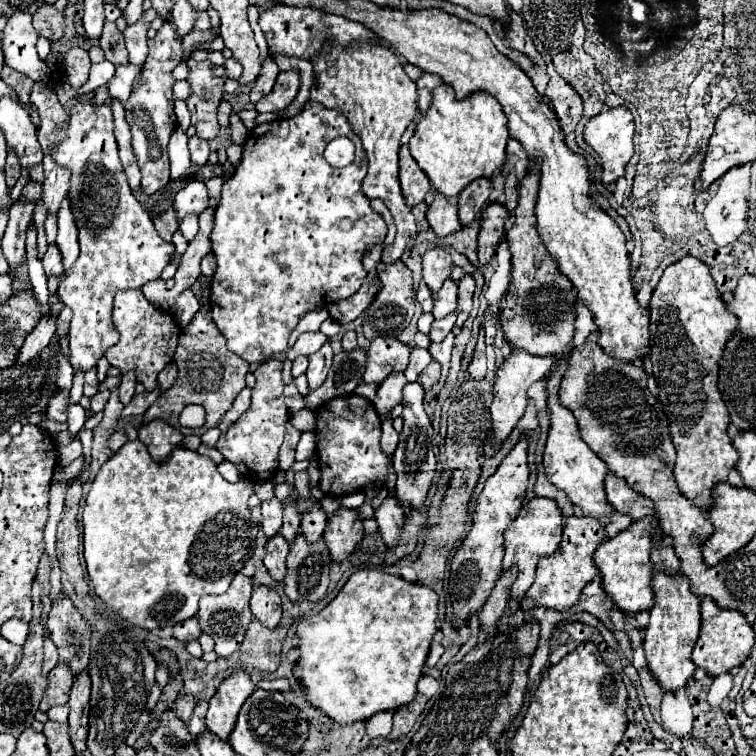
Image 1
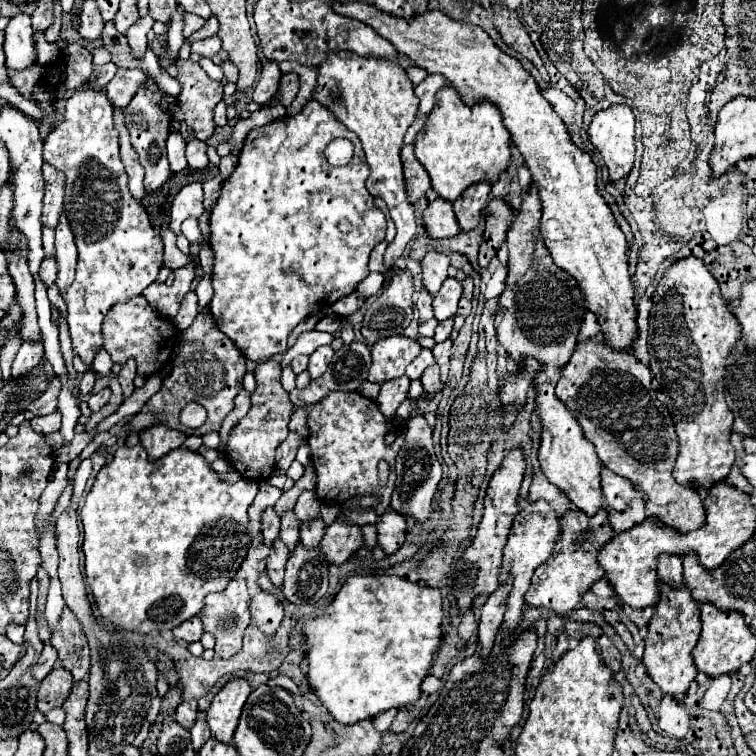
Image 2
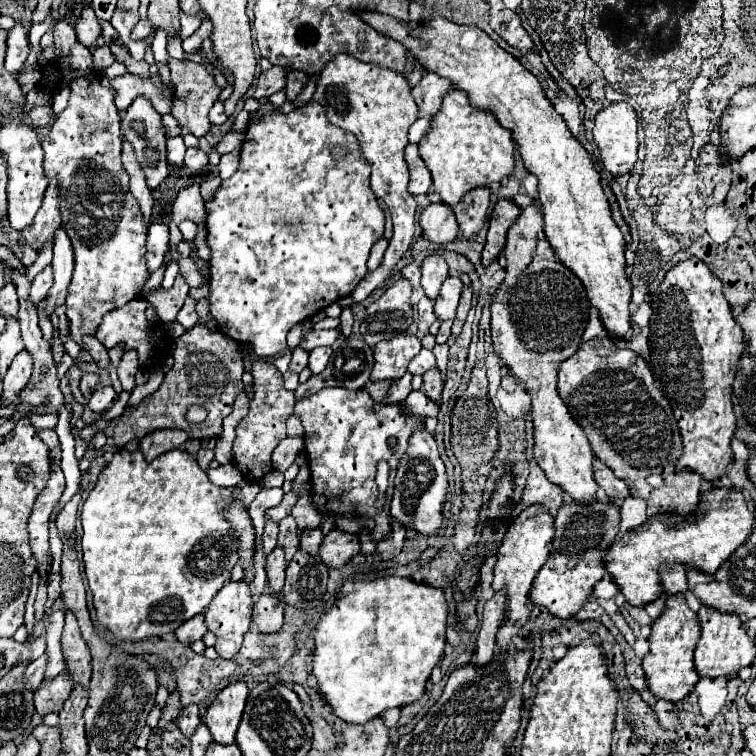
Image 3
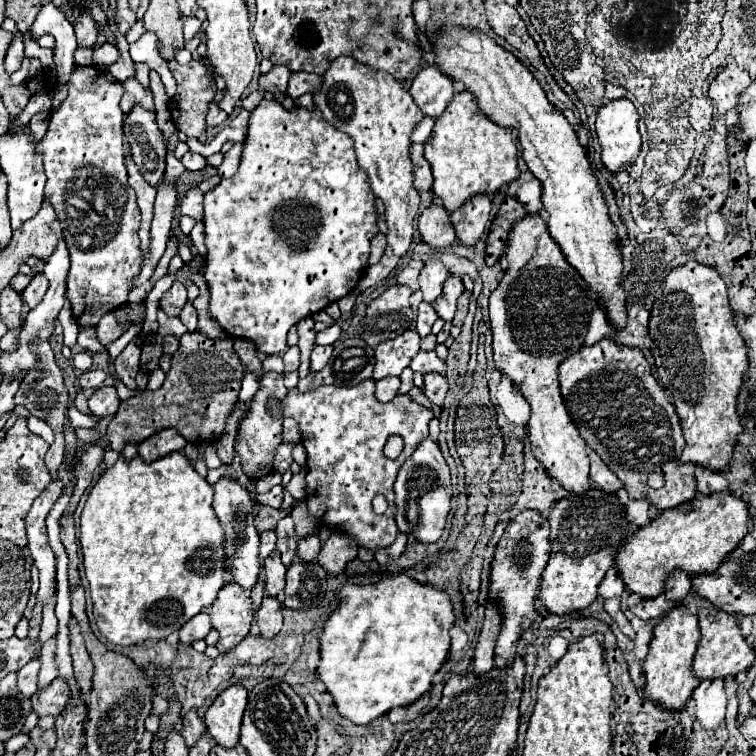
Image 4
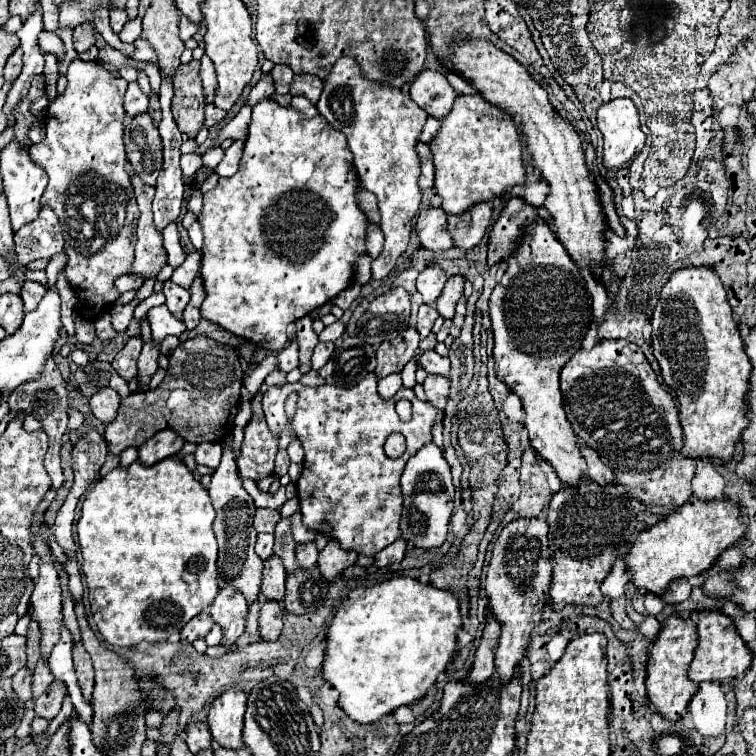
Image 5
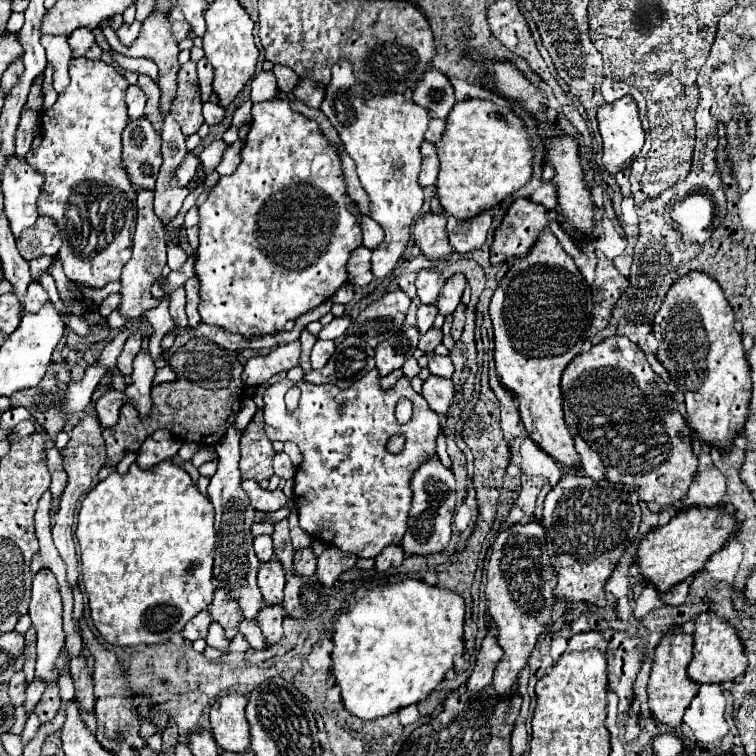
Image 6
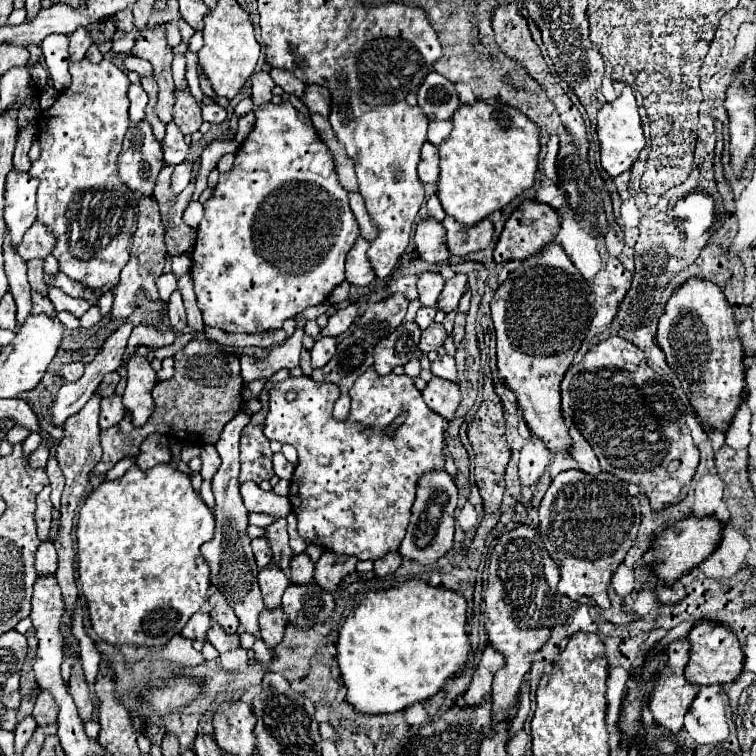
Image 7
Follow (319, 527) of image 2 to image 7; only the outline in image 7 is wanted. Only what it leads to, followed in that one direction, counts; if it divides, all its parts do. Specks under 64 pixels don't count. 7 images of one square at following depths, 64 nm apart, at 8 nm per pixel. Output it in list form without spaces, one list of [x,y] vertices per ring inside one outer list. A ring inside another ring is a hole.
[[[304,552],[296,554],[290,564],[290,576],[296,584],[308,584],[314,578],[314,562]]]

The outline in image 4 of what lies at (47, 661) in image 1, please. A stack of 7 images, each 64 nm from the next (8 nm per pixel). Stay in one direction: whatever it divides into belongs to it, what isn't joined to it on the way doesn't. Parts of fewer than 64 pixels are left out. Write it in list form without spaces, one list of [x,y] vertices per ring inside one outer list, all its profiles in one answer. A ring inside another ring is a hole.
[[[34,658],[30,660],[24,668],[20,668],[18,672],[18,688],[22,694],[32,696],[38,690],[38,670],[40,670],[40,660]]]

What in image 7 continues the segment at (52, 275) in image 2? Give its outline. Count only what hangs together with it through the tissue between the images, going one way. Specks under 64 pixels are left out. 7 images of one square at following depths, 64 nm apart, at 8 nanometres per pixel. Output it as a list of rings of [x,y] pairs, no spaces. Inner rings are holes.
[[[32,292],[32,314],[44,314],[44,312],[48,312],[48,316],[54,316],[56,314],[56,310],[54,310],[54,306],[52,306],[52,302],[50,302],[50,298],[48,296],[44,296],[44,294],[38,294],[38,292]]]

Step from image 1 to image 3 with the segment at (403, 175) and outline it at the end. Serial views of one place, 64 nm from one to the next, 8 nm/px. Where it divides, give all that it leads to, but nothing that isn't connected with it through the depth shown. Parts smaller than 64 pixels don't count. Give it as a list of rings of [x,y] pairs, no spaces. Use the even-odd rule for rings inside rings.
[[[408,144],[404,150],[406,156],[406,164],[408,164],[408,172],[410,172],[410,186],[408,192],[412,196],[418,194],[426,194],[432,186],[432,176],[424,164],[424,160],[420,160],[418,156],[418,146],[416,144]]]

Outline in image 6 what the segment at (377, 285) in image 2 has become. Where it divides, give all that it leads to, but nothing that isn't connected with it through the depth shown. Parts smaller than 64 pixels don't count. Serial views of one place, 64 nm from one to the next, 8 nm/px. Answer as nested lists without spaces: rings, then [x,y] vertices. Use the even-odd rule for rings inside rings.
[[[340,60],[332,68],[332,80],[326,86],[326,96],[320,110],[338,130],[346,152],[356,162],[358,178],[370,196],[372,218],[384,228],[384,242],[372,250],[372,274],[384,278],[390,274],[402,256],[410,239],[411,225],[420,214],[424,192],[418,184],[420,172],[420,142],[428,128],[428,112],[406,100],[402,94],[370,94],[364,84],[354,78],[352,64]]]

